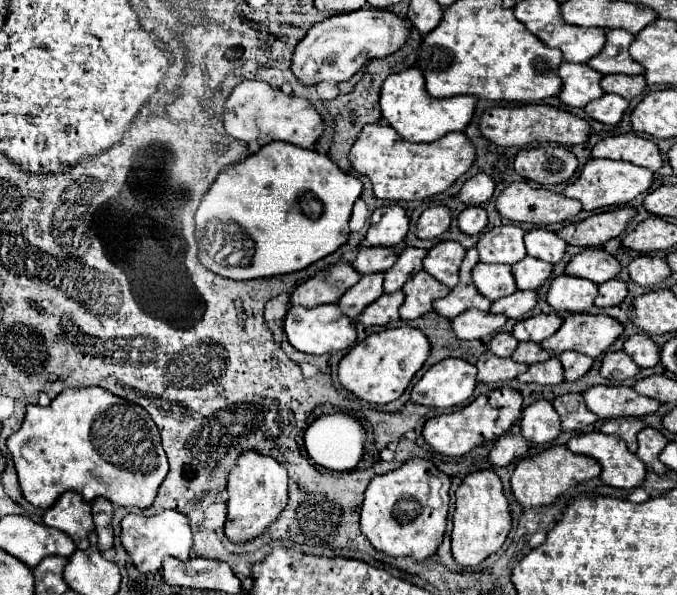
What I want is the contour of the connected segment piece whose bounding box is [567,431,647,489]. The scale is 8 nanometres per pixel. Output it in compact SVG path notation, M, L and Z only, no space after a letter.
M583 433L575 435L567 443L569 451L595 459L601 465L599 479L617 489L633 489L641 487L647 467L643 461L633 455L627 445L617 435L605 433Z

